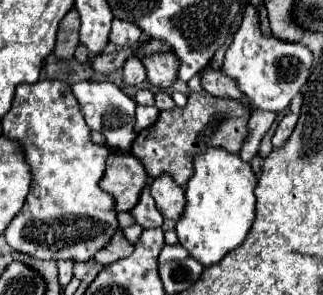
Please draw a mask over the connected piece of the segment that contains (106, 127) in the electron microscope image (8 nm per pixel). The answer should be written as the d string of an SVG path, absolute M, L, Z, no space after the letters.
M77 82L71 86L75 98L79 100L81 112L85 116L85 122L91 130L101 132L107 138L107 148L121 152L129 150L131 142L135 138L135 100L131 100L121 88L117 88L113 82Z

